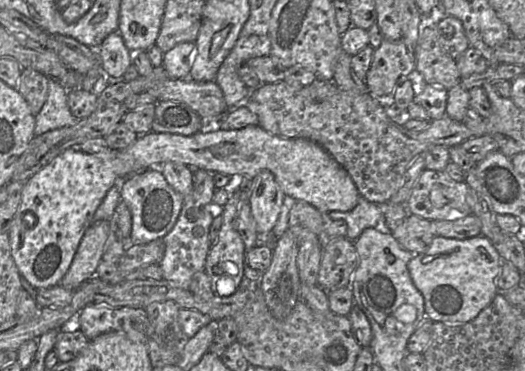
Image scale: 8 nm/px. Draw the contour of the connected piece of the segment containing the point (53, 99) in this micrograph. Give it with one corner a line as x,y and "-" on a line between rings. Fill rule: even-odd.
48,80
46,101
35,117
35,136
48,131
75,125
79,119
73,116
67,103
68,90
56,80

